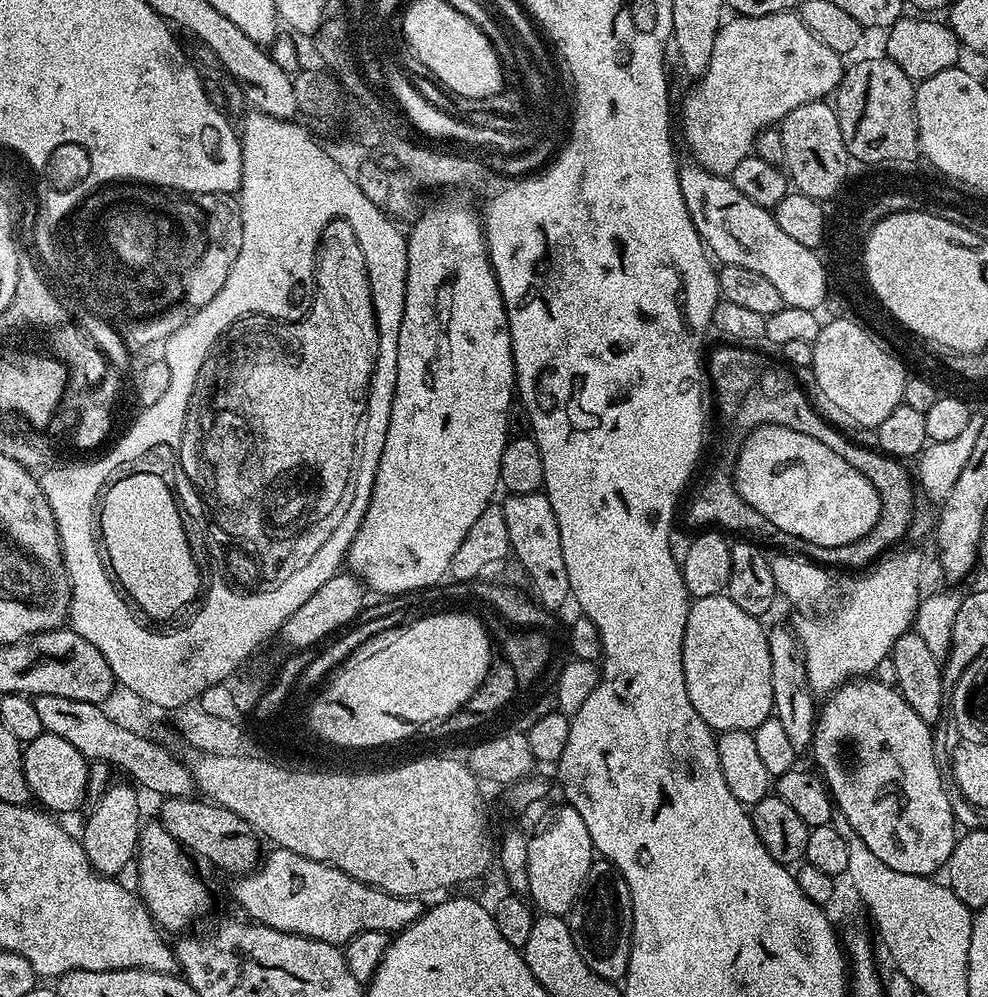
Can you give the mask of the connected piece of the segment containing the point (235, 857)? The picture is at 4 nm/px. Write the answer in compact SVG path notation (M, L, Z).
M169 796L161 799L158 822L167 830L180 847L193 857L202 856L217 864L224 872L243 874L252 871L262 860L261 837L238 814L226 810L221 804L213 804L207 799L196 800L192 796Z

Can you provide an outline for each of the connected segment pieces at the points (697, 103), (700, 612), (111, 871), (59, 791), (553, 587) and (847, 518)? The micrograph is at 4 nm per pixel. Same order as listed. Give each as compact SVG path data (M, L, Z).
M795 11L765 16L733 15L731 19L721 23L714 38L710 64L693 83L696 85L685 94L680 120L678 116L679 127L680 124L684 127L684 144L692 155L689 157L708 172L726 177L731 177L734 166L753 151L758 133L779 125L786 114L798 110L798 106L831 97L840 85L846 67L845 61L840 61L843 60L841 53L830 50L826 42L818 42Z
M726 594L711 596L710 598L698 598L692 600L688 605L686 634L682 638L682 666L684 667L686 694L690 694L690 702L694 706L694 710L698 710L700 717L717 733L729 732L730 730L752 732L758 726L762 726L762 722L766 722L769 716L773 715L774 690L770 690L770 646L768 645L768 634L765 625L760 624L763 623L757 617L746 614L746 610L741 610Z
M131 783L116 784L108 788L100 796L96 809L88 816L84 824L82 843L86 850L86 858L90 858L90 866L101 876L119 877L124 867L133 863L140 843L140 804L136 801L137 789Z
M44 731L38 738L27 741L22 751L28 790L41 809L61 814L74 811L83 802L90 785L90 761L78 750L74 750L66 738L58 738L58 734Z
M543 491L530 494L509 495L502 507L506 514L506 531L510 534L510 552L528 575L531 595L541 608L557 610L569 603L572 591L566 574L566 562L562 559L562 534L558 534L558 518L554 518L554 506L550 506Z
M758 424L743 437L736 455L734 479L745 504L762 514L762 518L770 521L776 531L814 542L814 546L831 549L852 544L870 534L880 517L878 490L874 490L866 474L854 470L846 458L834 454L834 450L825 443L781 424Z

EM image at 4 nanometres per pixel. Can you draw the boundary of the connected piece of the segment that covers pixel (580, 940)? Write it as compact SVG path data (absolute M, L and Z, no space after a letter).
M593 859L590 874L586 874L584 890L566 919L574 946L578 946L578 954L582 954L582 962L602 978L623 981L632 949L632 899L626 878L622 878L609 860Z

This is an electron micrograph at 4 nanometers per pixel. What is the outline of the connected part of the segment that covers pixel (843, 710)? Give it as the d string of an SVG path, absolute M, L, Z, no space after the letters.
M876 678L850 680L831 693L825 704L823 701L810 756L816 759L815 767L832 793L839 815L850 822L870 851L882 858L886 866L902 870L902 874L932 878L948 863L956 845L954 828L958 823L952 810L952 796L944 789L944 780L940 777L940 764L932 745L933 729L914 714L906 698L891 683L872 679Z

